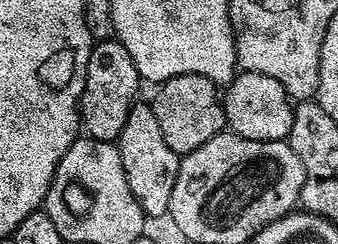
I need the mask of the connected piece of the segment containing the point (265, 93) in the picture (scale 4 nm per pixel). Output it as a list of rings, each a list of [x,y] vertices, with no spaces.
[[[239,71],[235,78],[226,84],[222,96],[223,118],[232,135],[240,135],[249,141],[286,140],[290,136],[293,125],[293,100],[277,81],[273,81],[273,77],[265,77],[265,73]]]

